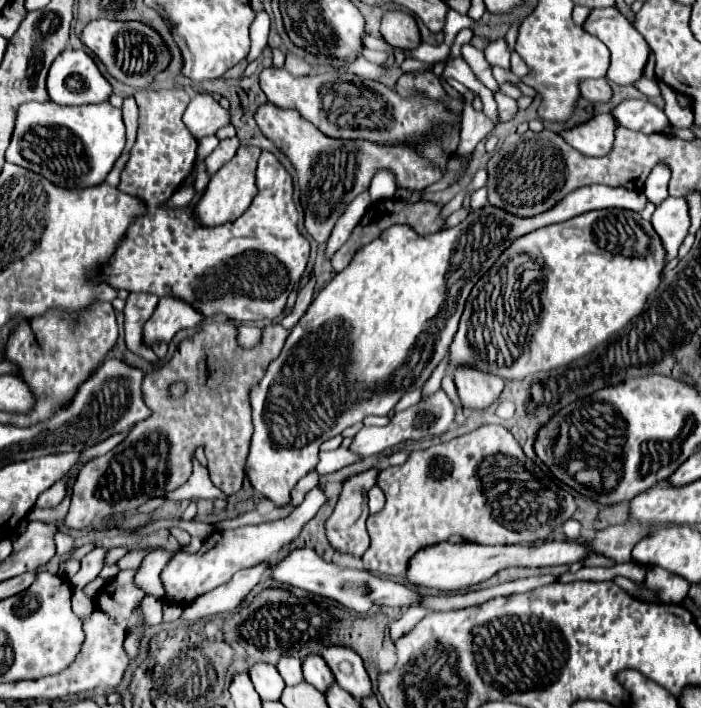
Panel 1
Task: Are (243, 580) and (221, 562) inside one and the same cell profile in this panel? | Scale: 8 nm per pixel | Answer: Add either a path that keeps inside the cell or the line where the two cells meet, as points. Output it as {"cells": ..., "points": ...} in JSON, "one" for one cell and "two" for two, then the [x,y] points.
{"cells":"two","points":[[184,607],[203,594],[209,593],[220,585],[227,583],[238,571],[265,563]]}

